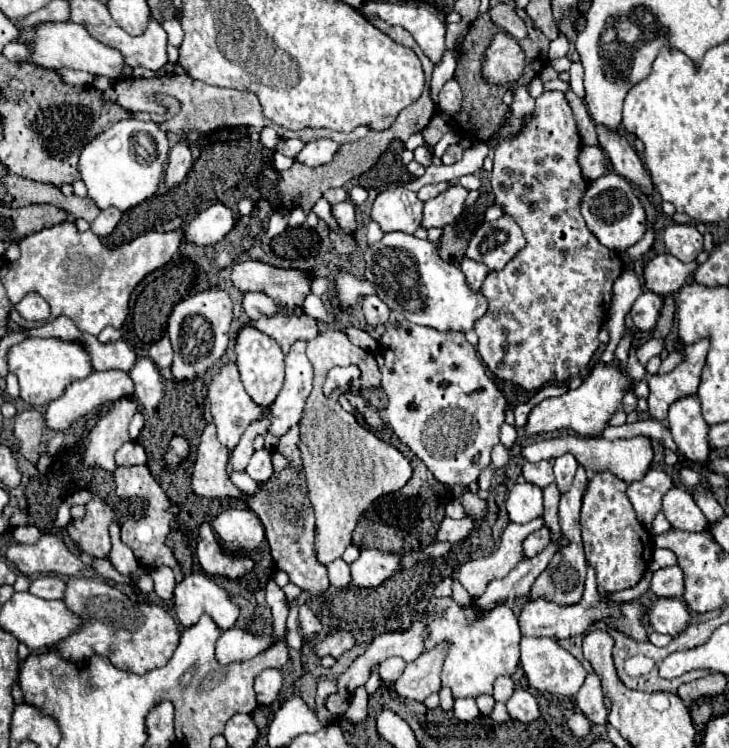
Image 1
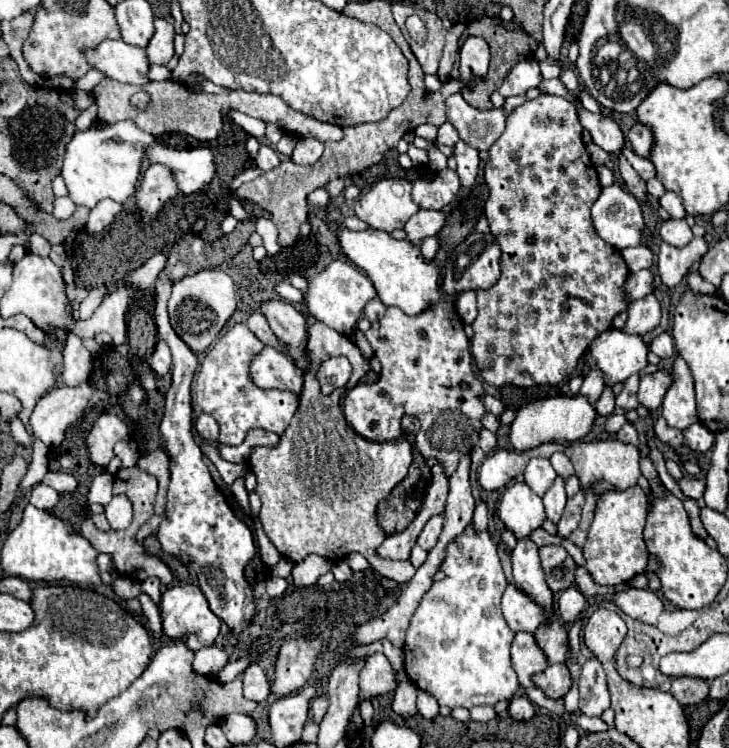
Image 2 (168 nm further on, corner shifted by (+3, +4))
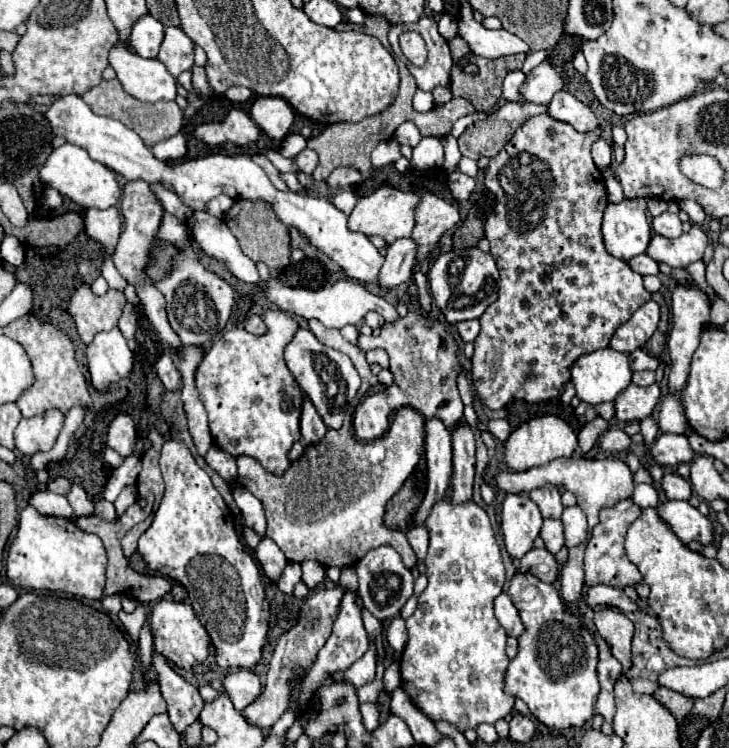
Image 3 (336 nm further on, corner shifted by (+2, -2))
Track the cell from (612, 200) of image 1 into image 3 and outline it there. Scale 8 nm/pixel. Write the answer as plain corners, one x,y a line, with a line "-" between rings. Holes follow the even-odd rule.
645,198
623,200
605,208
603,238
611,256
629,262
647,250
651,240
651,226
647,222
645,208

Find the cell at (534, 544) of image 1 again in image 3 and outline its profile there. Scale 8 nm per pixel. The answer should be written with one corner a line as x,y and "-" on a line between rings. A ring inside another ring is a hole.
515,574
509,596
523,620
525,632
517,638
519,652
505,672
505,694
521,698
529,712
553,732
571,726
581,728
595,716
595,702
599,696
599,650
595,634
569,610
555,586
545,584
535,576

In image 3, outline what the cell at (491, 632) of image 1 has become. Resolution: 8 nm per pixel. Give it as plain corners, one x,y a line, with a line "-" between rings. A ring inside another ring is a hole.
451,488
439,502
433,504
429,516
423,520
429,532
429,552
425,556
427,588
419,596
417,610
407,618
409,640
401,652
401,688
429,720
445,720
457,726
461,732
477,728
479,724
495,724
513,710
513,696
505,696
503,678
509,658
505,654
505,630
493,616
493,600
501,594
505,584
505,568
499,546
493,536
493,528
487,512
473,500
455,504
451,502

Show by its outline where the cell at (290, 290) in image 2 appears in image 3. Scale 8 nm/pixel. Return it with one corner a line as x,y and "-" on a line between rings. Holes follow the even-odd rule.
193,212
187,228
201,250
207,256
223,262
233,276
249,284
262,284
255,262
243,254
237,238
229,232
223,220
207,212

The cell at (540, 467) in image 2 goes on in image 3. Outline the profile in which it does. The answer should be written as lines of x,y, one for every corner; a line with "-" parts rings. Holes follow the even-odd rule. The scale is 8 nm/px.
535,488
529,492
529,498
539,506
543,518
561,518
563,504
561,504
561,494
557,488

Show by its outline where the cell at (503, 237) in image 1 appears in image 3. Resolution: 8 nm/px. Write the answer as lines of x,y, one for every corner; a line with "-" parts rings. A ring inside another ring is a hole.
455,248
449,252
441,252
429,270
429,286
435,304
445,316
447,324
457,324
463,320
481,318
489,304
497,300
497,284
499,270
489,252
481,252
479,248

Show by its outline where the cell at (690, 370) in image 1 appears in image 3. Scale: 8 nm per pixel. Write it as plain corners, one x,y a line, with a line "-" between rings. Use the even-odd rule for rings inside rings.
629,384
617,398
615,398
615,418
621,422
641,422
645,416
649,416
659,402
659,386
647,386
641,388
637,384

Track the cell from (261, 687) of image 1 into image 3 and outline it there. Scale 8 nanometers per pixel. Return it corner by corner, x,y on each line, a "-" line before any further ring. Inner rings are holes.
237,670
223,678
223,690
233,706
241,710
261,694
261,682
251,670

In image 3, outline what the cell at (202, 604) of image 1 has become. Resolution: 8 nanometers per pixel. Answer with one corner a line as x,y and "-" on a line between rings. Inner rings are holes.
159,600
149,614
149,628
153,634
153,648
157,654
163,654
175,666
191,670
199,666
209,654
209,636
205,628
201,628
199,620
193,616
193,608
187,602
173,602
173,600

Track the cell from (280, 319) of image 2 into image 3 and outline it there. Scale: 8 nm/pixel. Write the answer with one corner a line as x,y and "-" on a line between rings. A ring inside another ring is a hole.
299,328
293,342
285,348
285,360
287,360
287,366
293,372
295,380
299,382
303,392
309,396
315,410
323,418
323,422
327,424
327,428
339,430
343,424
343,418
345,418
345,408
355,398
355,394
361,386
361,378
359,378
353,362
343,352
323,346
305,328

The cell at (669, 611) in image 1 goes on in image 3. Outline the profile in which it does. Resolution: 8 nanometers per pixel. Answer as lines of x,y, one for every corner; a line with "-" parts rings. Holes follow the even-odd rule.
605,584
589,586
585,592
585,602
589,606
613,606
613,608
619,608
621,612
637,610
635,602
623,590
617,590
613,586
605,586

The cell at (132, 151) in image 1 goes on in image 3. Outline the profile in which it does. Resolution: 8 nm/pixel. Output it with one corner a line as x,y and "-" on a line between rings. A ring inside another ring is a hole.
63,144
47,156
47,162
39,170
39,180
49,188
59,190
63,196
69,196
83,208
109,208
115,206
121,196
117,174
103,164
91,160
83,148
77,148
73,144

